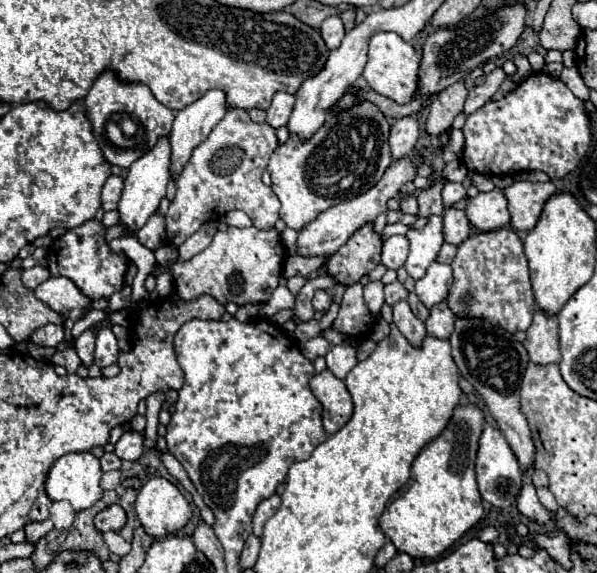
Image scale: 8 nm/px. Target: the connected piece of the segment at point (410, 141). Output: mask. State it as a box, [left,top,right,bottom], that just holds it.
[389,115,419,159]

